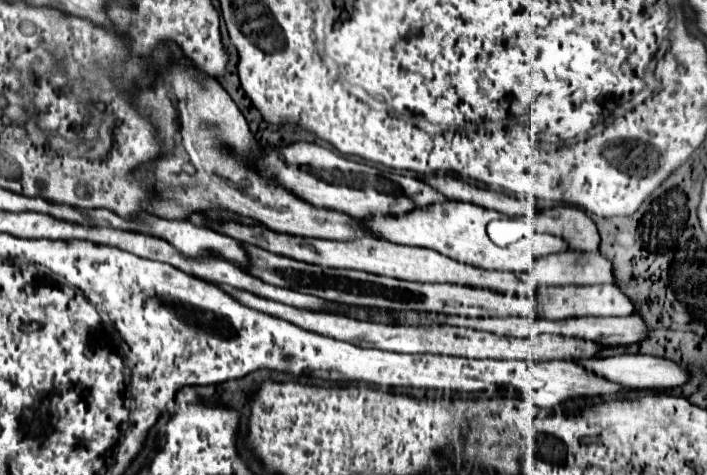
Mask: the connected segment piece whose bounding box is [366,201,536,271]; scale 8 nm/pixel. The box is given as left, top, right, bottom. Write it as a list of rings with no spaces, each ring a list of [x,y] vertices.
[[[438,203],[430,205],[426,209],[412,211],[402,217],[376,217],[376,219],[366,219],[366,225],[374,229],[378,235],[386,237],[392,243],[398,245],[416,245],[416,247],[428,247],[434,251],[440,251],[442,255],[448,255],[456,261],[470,263],[482,269],[504,269],[504,271],[526,271],[528,265],[532,263],[534,257],[518,257],[514,249],[510,247],[498,247],[492,243],[492,239],[486,233],[486,225],[494,219],[502,219],[504,215],[492,209],[484,209],[478,205],[470,203]]]

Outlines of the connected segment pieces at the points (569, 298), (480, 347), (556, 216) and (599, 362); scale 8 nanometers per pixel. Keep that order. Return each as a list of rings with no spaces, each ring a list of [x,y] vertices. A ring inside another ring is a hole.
[[[590,285],[590,287],[544,287],[538,291],[536,311],[544,319],[568,319],[568,317],[610,317],[610,315],[630,315],[634,307],[630,299],[618,291],[616,285]]]
[[[218,285],[224,289],[228,295],[238,299],[240,303],[264,311],[268,315],[286,319],[302,329],[308,331],[318,331],[320,335],[328,335],[334,339],[350,341],[360,347],[374,347],[374,349],[384,349],[384,351],[394,351],[394,353],[442,353],[442,355],[458,355],[458,357],[472,357],[472,359],[530,359],[532,343],[530,339],[518,339],[518,337],[502,337],[494,335],[488,331],[474,331],[468,327],[394,327],[394,325],[382,325],[382,323],[370,323],[370,321],[358,321],[346,315],[332,315],[332,313],[314,313],[314,311],[298,311],[296,307],[282,305],[270,299],[262,299],[258,295],[252,295],[248,291],[232,289],[226,285]]]
[[[552,207],[538,213],[534,221],[538,233],[550,233],[566,241],[572,251],[598,251],[600,235],[594,221],[576,207]]]
[[[618,355],[618,357],[592,357],[592,359],[578,359],[578,365],[582,365],[586,371],[592,371],[594,375],[608,379],[612,383],[622,385],[624,389],[648,389],[648,387],[678,387],[684,385],[688,381],[688,371],[686,367],[668,361],[668,359],[660,359],[660,357],[652,357],[652,355]]]

